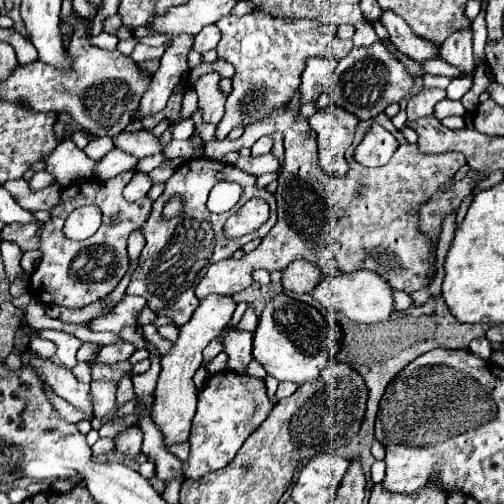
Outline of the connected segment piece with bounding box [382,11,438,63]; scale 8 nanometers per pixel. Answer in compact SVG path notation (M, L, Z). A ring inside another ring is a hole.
M392 11L382 13L382 25L388 29L390 43L398 49L398 53L402 53L418 63L438 57L438 49L434 49L434 45L430 45L430 41L422 41L420 37L414 37L414 33L410 33L406 21L402 17L394 15Z

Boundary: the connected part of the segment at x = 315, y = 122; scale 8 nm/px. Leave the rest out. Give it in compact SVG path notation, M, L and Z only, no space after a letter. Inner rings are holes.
M334 103L310 117L310 127L318 137L318 165L332 177L344 177L348 171L344 153L352 145L358 121L358 117Z

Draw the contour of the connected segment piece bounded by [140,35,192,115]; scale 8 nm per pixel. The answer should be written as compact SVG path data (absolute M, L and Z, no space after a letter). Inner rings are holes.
M180 35L172 39L172 45L166 49L164 57L160 59L160 69L152 77L148 91L140 101L142 115L154 115L166 107L168 97L182 75L190 69L188 67L188 51L192 49L192 35Z

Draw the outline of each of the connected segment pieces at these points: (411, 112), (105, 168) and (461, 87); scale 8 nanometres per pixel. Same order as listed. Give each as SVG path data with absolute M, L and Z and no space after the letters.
M422 89L418 95L408 99L408 107L406 107L408 119L414 121L414 119L420 119L420 117L434 115L434 105L438 101L442 101L444 97L446 97L444 89Z
M112 149L100 161L96 161L94 175L98 179L106 181L106 179L112 179L112 177L124 173L126 169L136 169L136 163L138 163L136 157L130 157L128 153L120 151L120 149Z
M468 75L468 77L464 77L464 79L454 79L454 81L450 81L450 85L448 85L448 99L462 99L468 91L470 91L470 87L474 85L474 79Z

